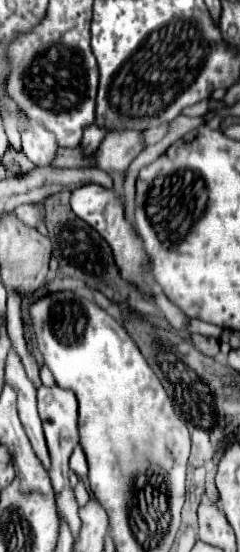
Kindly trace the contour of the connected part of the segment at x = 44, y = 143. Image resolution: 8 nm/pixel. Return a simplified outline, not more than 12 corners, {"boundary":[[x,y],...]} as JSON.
{"boundary":[[34,123],[22,135],[22,153],[36,167],[50,167],[56,137]]}

